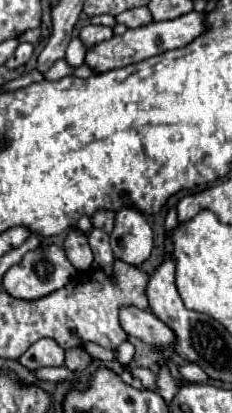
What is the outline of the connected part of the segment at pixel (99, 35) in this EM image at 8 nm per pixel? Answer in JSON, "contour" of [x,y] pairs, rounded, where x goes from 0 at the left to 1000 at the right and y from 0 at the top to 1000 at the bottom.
{"contour":[[[375,61],[341,80],[341,94],[358,99],[366,119],[401,119],[409,109],[427,109],[444,99],[470,99],[478,90],[487,90],[478,65],[418,65],[418,61]]]}

